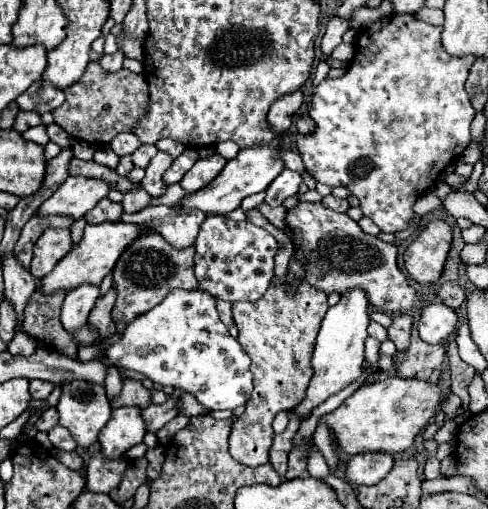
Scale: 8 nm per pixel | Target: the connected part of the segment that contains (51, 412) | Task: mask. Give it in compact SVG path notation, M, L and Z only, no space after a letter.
M47 409L47 411L43 411L43 413L37 417L35 427L37 427L39 431L49 431L49 429L55 427L57 423L59 423L59 419L57 419L57 411L55 411L55 409Z

